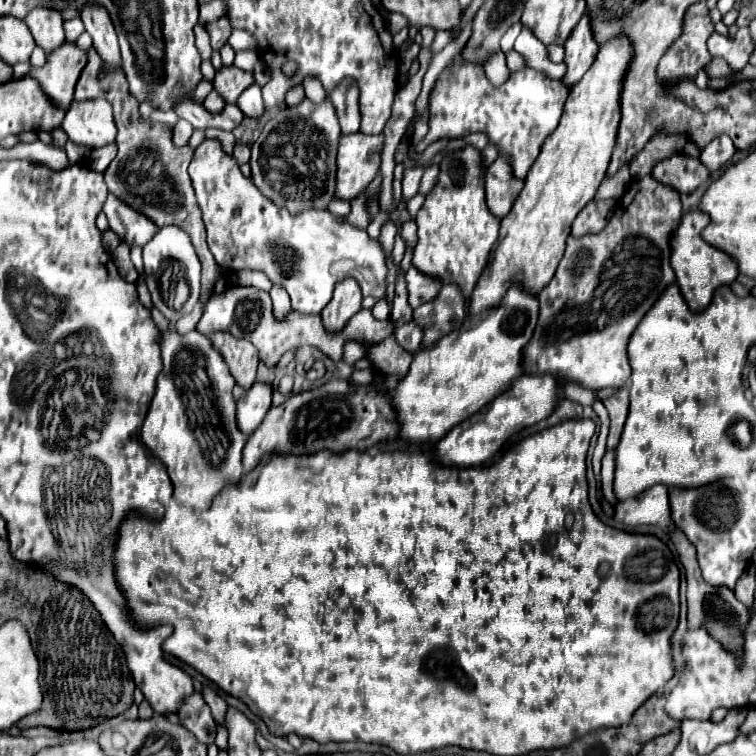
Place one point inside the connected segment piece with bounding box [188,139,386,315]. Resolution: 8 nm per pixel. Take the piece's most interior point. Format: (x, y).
(308, 253)

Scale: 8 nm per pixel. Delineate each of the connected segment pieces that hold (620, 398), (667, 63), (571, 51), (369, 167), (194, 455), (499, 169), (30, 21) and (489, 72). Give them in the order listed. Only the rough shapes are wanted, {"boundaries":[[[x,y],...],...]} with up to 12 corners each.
{"boundaries":[[[628,387],[602,403],[610,413],[606,451],[618,445],[629,409]],[[706,3],[686,13],[684,31],[660,59],[658,77],[696,77],[712,57]],[[588,11],[564,47],[572,87],[590,69],[598,53]],[[384,135],[340,137],[336,199],[352,201],[380,171]],[[162,331],[140,437],[202,513],[244,475],[234,377]],[[504,157],[484,175],[486,203],[502,219],[524,181],[512,177]],[[32,9],[24,23],[46,53],[58,49],[64,19],[54,9]],[[500,49],[484,61],[486,77],[496,85],[506,81],[510,71]]]}

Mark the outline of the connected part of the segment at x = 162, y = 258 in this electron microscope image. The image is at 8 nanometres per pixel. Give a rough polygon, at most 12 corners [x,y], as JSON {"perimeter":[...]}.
{"perimeter":[[160,227],[144,247],[152,303],[170,323],[200,297],[190,237]]}

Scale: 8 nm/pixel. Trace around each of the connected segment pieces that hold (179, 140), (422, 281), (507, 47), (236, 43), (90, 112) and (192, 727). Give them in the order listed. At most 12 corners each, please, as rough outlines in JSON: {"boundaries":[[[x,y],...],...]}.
{"boundaries":[[[180,119],[174,125],[174,143],[188,145],[192,125]],[[416,267],[406,273],[408,303],[412,309],[432,301],[440,281],[422,277]],[[521,22],[508,29],[500,40],[504,53],[513,49],[517,34],[522,30]],[[232,31],[228,45],[234,51],[256,51],[256,39],[246,31]],[[74,101],[62,129],[76,145],[116,143],[112,105]],[[200,693],[178,713],[194,737],[210,745],[216,725]]]}

